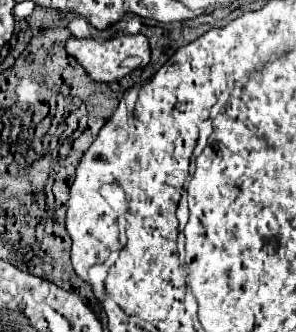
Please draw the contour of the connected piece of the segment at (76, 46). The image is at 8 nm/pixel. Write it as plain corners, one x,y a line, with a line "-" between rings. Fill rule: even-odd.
121,35
113,37
107,41
95,41
95,39
75,39
71,37
67,41
67,55
71,55
83,69
85,73
97,81
97,83
113,83
131,73
137,67
145,67
149,63
149,43
145,35

